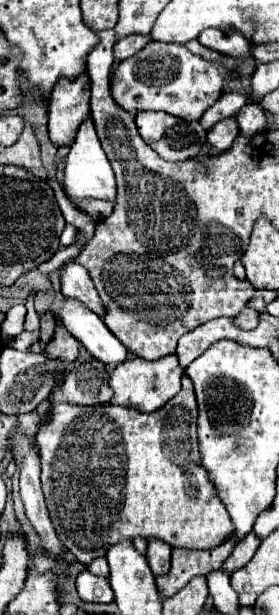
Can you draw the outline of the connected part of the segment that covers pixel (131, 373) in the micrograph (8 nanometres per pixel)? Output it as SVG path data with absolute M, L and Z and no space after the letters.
M167 355L157 361L143 361L139 357L129 359L117 365L115 371L111 371L111 389L115 391L111 403L135 407L143 413L157 411L181 391L181 377L183 377L183 367L179 365L177 355Z

